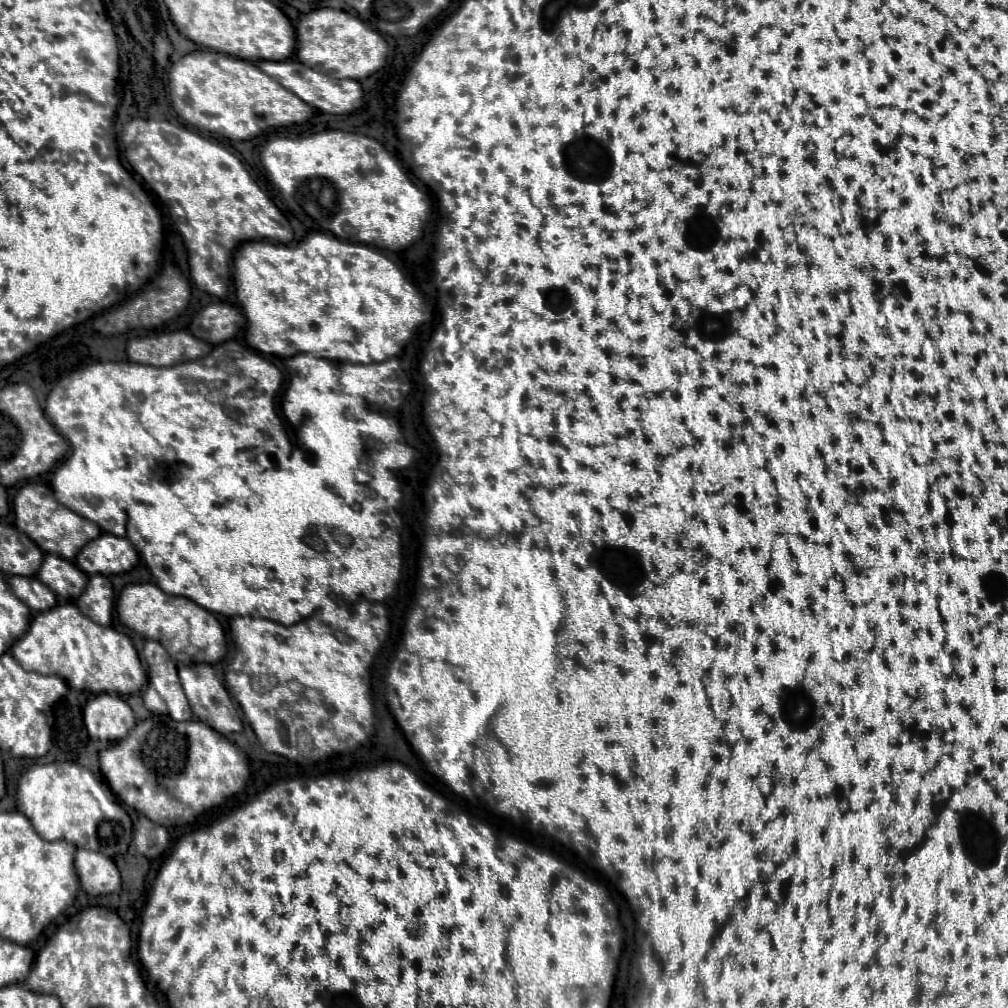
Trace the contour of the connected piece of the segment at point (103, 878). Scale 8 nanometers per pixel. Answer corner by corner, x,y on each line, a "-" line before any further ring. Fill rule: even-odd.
76,849
74,867
80,879
80,887
90,895
116,893
120,889
120,873
114,861
102,853
90,849

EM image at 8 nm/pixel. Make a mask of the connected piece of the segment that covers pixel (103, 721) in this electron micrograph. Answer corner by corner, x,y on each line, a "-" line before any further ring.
102,693
88,701
84,709
84,723
90,737
100,741
120,741
136,725
136,719
124,699

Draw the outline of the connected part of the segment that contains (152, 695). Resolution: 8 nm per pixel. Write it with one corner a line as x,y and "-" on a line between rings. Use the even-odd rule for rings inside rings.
148,687
148,689
146,689
146,693
144,693
144,705
146,705
152,713
168,713
164,699
158,695
158,691
156,691
154,687

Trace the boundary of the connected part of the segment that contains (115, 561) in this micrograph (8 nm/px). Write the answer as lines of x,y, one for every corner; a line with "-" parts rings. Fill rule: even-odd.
102,533
98,539
84,545
82,553
76,557
76,565
88,573
116,575
130,571
138,561
138,553
132,543
124,537
116,537
112,533

